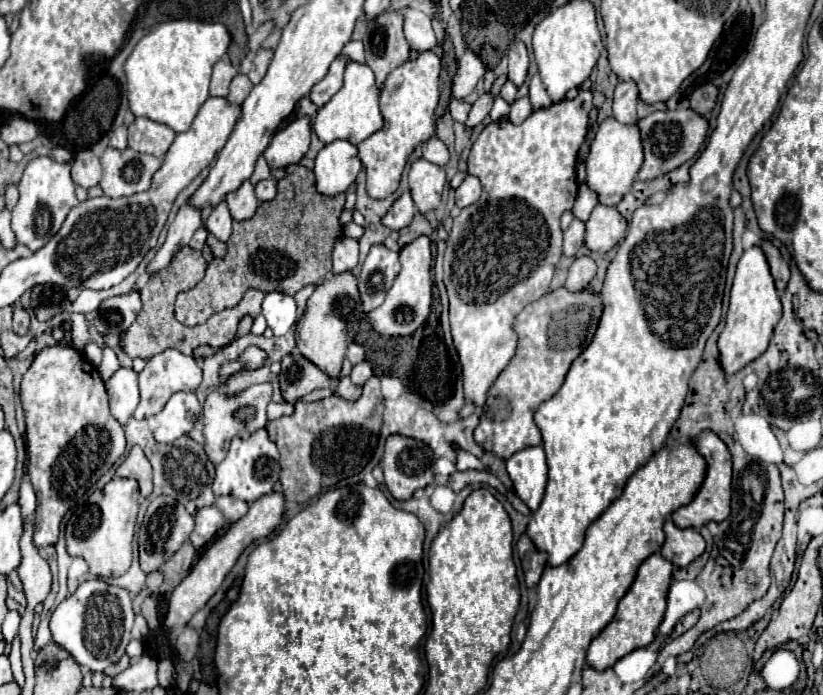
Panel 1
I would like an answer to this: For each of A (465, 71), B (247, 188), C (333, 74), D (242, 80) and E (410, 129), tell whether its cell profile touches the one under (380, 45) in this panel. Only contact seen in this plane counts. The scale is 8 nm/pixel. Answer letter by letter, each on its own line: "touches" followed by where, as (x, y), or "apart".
A: apart
B: apart
C: apart
D: apart
E: touches (391, 71)

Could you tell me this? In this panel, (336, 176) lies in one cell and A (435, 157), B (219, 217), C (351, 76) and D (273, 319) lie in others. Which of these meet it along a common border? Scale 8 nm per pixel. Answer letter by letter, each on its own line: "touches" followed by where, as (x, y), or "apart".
A: apart
B: apart
C: touches (342, 138)
D: apart

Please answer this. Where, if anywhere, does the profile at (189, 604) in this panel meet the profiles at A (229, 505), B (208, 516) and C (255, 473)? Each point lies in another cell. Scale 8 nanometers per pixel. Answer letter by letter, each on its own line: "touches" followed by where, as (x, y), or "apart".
A: touches (241, 517)
B: touches (215, 538)
C: touches (260, 496)

